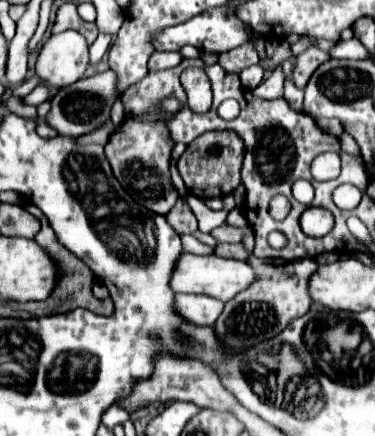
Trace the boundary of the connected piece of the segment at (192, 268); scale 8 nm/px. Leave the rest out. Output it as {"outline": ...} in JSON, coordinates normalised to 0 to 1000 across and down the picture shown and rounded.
{"outline":[[[491,580],[459,626],[453,658],[469,672],[544,672],[560,681],[576,681],[587,690],[624,686],[651,658],[667,658],[683,644],[683,622],[672,622],[667,603],[635,599],[635,594],[603,594],[581,585],[512,585]]]}

